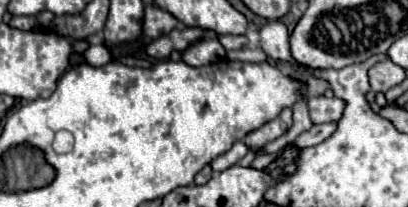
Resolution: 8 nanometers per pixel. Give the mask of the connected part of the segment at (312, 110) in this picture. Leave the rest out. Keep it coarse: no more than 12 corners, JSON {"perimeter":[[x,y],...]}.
{"perimeter":[[337,97],[307,99],[313,123],[339,121],[343,101]]}

